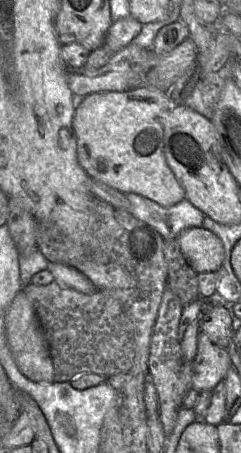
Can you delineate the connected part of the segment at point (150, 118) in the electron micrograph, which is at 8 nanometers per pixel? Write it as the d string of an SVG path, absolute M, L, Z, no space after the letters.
M149 87L77 99L73 128L80 166L91 178L120 193L135 193L162 207L172 207L186 199L164 154L162 116L170 106L168 93Z

